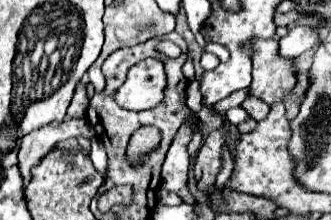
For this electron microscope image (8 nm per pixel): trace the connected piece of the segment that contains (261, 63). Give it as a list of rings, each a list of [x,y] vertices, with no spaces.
[[[273,38],[253,40],[251,62],[253,62],[253,82],[249,86],[249,92],[255,98],[273,104],[277,102],[277,98],[281,100],[285,98],[285,88],[295,86],[297,76],[293,72],[293,62],[277,54],[277,42]]]

